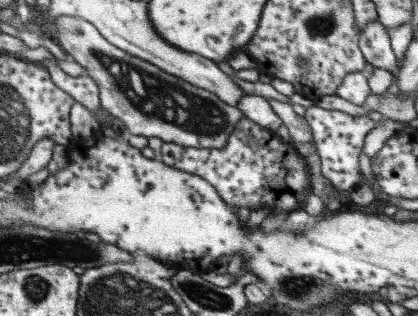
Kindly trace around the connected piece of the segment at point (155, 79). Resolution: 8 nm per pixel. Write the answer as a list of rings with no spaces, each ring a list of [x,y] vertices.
[[[56,16],[50,20],[50,23],[54,23],[58,32],[55,41],[62,44],[69,56],[84,67],[88,75],[97,83],[101,107],[111,116],[124,122],[127,127],[126,136],[159,137],[165,143],[175,143],[184,147],[218,149],[226,145],[227,139],[236,129],[238,121],[244,119],[244,114],[238,107],[223,103],[214,92],[196,87],[175,75],[166,73],[154,64],[110,44],[96,30],[96,27],[85,19],[76,16]]]

